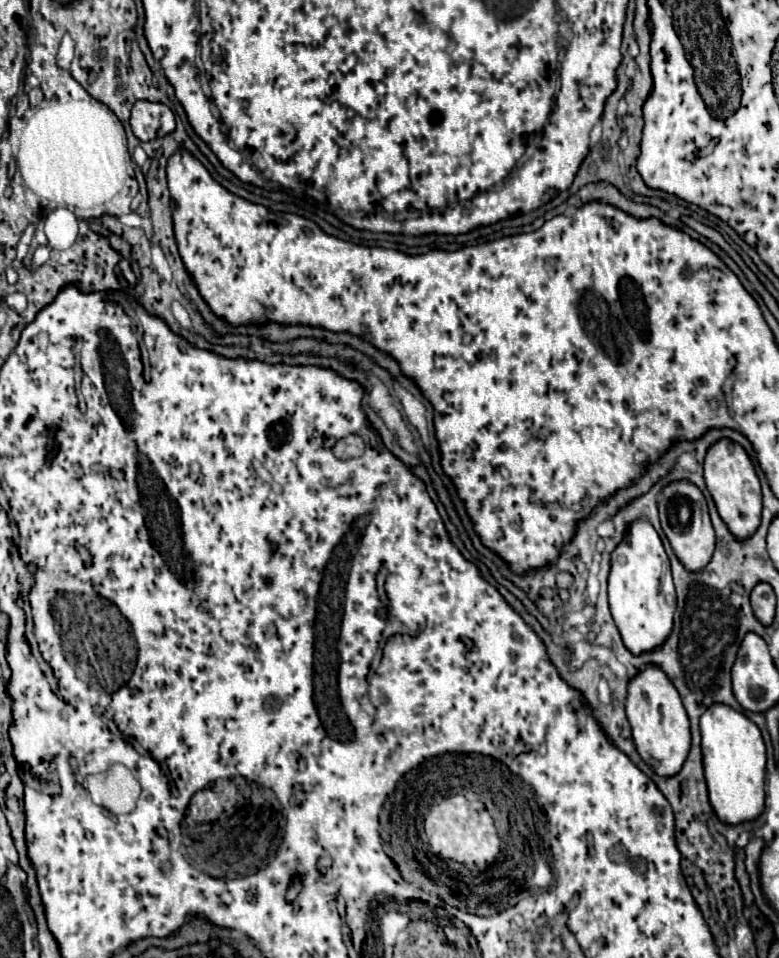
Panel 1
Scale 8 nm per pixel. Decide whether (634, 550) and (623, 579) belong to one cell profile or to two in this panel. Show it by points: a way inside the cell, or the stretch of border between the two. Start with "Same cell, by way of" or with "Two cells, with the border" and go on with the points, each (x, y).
Same cell, by way of (633, 565)

